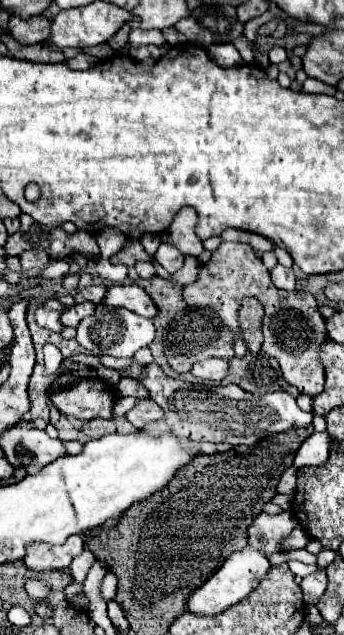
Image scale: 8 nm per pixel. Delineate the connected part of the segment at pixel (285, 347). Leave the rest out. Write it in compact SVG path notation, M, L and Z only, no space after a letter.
M222 242L212 252L212 260L200 268L198 280L188 284L182 296L188 306L210 308L216 316L220 316L222 324L235 336L232 348L238 358L247 354L244 340L238 337L240 304L244 298L254 296L256 300L260 300L264 308L264 318L262 318L264 342L262 342L260 352L274 356L282 368L284 380L296 386L302 394L318 396L324 390L324 366L320 362L320 350L322 350L324 340L328 340L328 332L326 332L326 320L322 318L314 296L304 290L300 292L298 290L292 290L292 292L276 290L262 260L256 256L252 248L248 248L248 244Z

